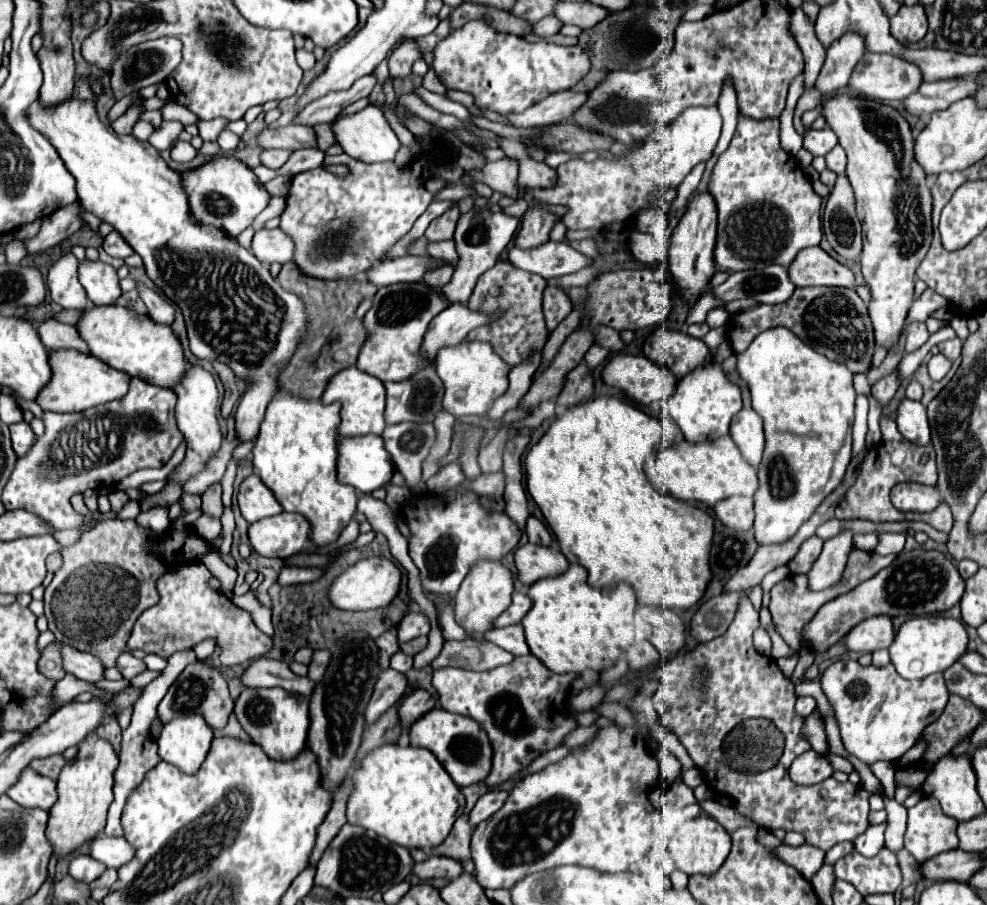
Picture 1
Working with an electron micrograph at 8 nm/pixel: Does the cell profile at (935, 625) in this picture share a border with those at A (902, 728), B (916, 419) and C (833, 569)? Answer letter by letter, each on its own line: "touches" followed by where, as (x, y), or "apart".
A: touches (911, 679)
B: apart
C: apart

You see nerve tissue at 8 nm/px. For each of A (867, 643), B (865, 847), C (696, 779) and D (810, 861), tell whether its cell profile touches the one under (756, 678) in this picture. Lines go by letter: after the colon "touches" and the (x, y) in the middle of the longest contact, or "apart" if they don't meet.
A: apart
B: touches (861, 834)
C: touches (702, 772)
D: touches (815, 846)

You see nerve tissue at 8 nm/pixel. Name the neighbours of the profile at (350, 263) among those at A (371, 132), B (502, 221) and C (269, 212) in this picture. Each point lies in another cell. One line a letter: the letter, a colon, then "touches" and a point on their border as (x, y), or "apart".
A: touches (366, 162)
B: apart
C: touches (284, 207)

